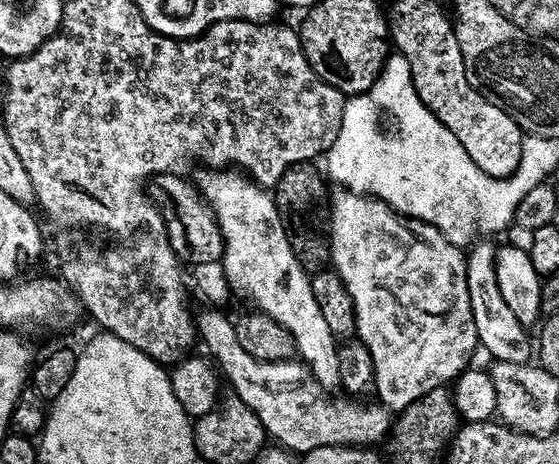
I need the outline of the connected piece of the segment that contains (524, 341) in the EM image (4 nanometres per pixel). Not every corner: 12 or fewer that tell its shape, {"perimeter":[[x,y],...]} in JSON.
{"perimeter":[[497,249],[465,259],[471,315],[493,361],[528,365],[530,330],[499,291]]}

